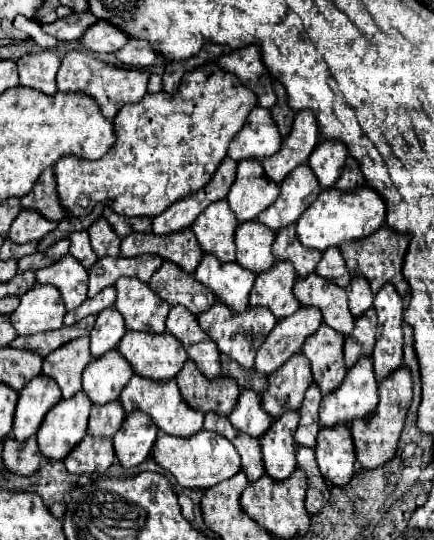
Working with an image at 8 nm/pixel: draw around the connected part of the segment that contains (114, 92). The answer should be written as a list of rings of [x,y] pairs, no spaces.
[[[69,51],[63,57],[61,67],[57,71],[57,89],[59,91],[89,93],[91,97],[97,99],[97,103],[101,105],[101,111],[109,119],[113,119],[123,105],[137,103],[147,93],[147,83],[149,83],[149,73],[145,69],[117,67],[117,65],[105,63],[101,59],[95,59],[91,53],[81,53],[81,51]]]

